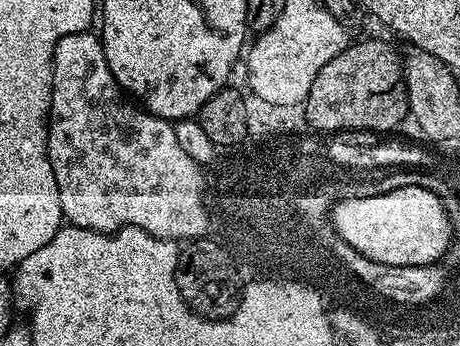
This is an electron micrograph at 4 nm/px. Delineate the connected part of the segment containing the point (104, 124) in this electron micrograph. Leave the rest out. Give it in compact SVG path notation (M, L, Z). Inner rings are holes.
M93 30L72 33L68 37L60 37L60 41L54 50L52 101L48 106L48 125L50 129L48 128L46 136L46 151L50 158L50 164L52 167L58 167L58 163L66 163L66 159L78 159L78 163L82 163L82 167L98 167L98 171L106 171L106 179L110 179L110 183L106 183L106 199L102 199L102 211L98 211L98 215L94 215L94 219L82 219L82 215L78 215L78 211L74 211L74 207L78 207L78 203L70 203L69 222L75 227L87 227L90 231L100 231L103 233L113 233L120 230L121 227L139 227L148 232L149 235L155 235L158 239L193 241L203 238L209 232L206 230L212 227L212 223L205 216L205 211L203 211L203 204L208 200L208 185L206 189L206 179L202 176L203 168L187 153L184 153L183 147L180 146L176 139L174 123L171 120L162 119L158 115L151 115L149 111L138 105L134 105L134 108L126 115L125 109L118 107L118 102L121 99L124 99L124 92L118 86L118 82L112 77L112 73L108 69L108 61L102 48L101 38Z

